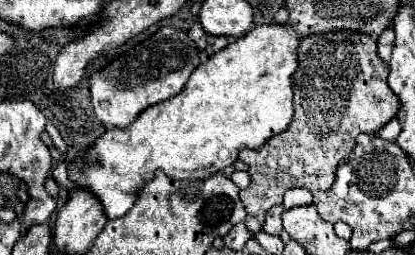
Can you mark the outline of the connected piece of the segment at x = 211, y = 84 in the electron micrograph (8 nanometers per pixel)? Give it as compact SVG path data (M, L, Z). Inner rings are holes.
M258 25L244 33L238 41L214 53L206 63L200 63L190 75L186 87L170 101L156 103L142 111L138 119L126 129L108 129L94 147L86 149L76 161L64 161L52 177L68 189L86 187L94 191L108 215L108 219L122 217L134 205L134 197L144 183L154 179L154 171L161 169L174 179L208 179L230 167L242 147L258 149L270 137L286 131L292 123L292 75L298 69L300 35L292 25Z

